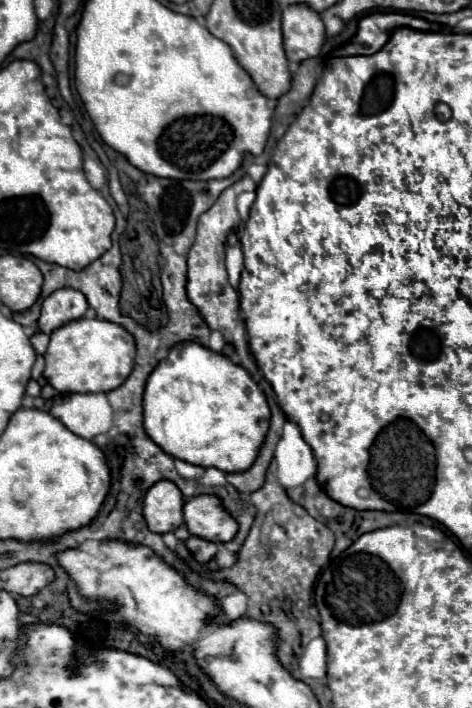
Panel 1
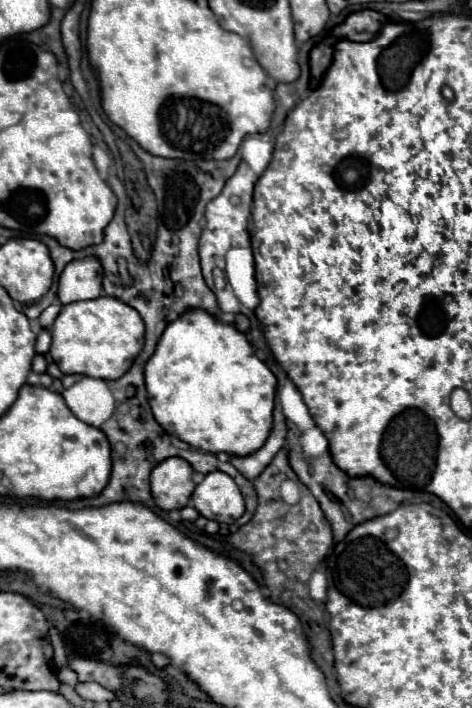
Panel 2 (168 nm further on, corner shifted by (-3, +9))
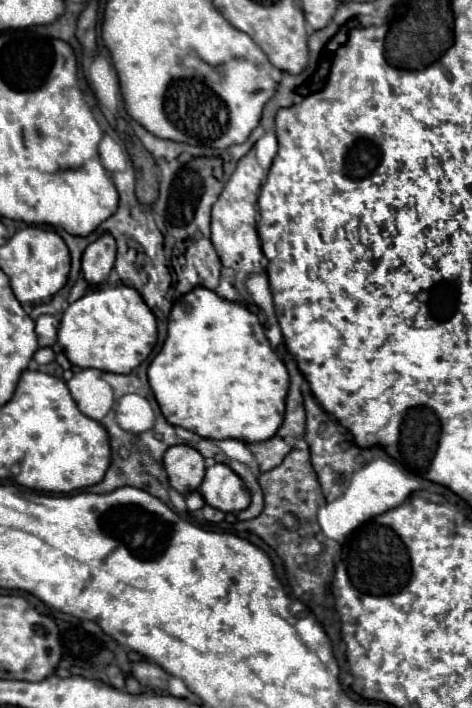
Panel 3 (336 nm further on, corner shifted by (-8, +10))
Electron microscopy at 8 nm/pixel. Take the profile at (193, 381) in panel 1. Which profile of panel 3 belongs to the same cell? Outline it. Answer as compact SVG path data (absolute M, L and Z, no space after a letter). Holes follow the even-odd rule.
M196 288L184 294L172 306L168 338L150 362L148 382L164 418L172 426L182 426L208 440L236 438L246 444L264 442L276 434L284 418L288 370L270 348L258 316L254 316L246 306L228 302L206 288Z

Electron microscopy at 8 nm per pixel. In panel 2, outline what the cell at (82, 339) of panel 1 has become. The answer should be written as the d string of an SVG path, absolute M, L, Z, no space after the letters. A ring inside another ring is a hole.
M101 295L89 301L75 301L61 309L51 327L51 357L63 373L79 373L97 379L119 379L129 371L143 349L145 325L141 315L127 303Z

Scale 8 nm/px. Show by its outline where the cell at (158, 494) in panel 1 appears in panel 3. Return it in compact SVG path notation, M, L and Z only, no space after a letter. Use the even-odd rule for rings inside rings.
M178 444L166 450L164 454L164 470L168 476L168 484L178 490L182 496L198 490L206 472L204 458L190 446Z

